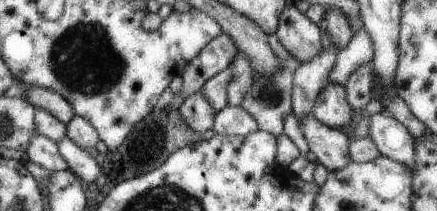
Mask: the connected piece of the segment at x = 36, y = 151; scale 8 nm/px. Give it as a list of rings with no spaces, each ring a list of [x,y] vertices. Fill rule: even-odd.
[[[36,134],[25,147],[25,151],[29,161],[36,163],[36,165],[54,172],[67,168],[66,160],[62,157],[58,144],[46,136]]]

